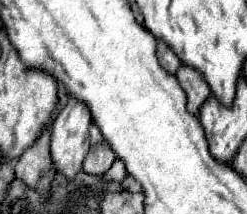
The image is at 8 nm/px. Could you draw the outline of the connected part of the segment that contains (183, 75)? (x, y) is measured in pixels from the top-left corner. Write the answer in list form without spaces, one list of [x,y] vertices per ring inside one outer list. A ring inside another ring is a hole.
[[[181,66],[179,72],[175,74],[175,78],[179,80],[181,88],[187,92],[187,106],[189,108],[201,108],[201,104],[211,96],[207,82],[193,68]]]

